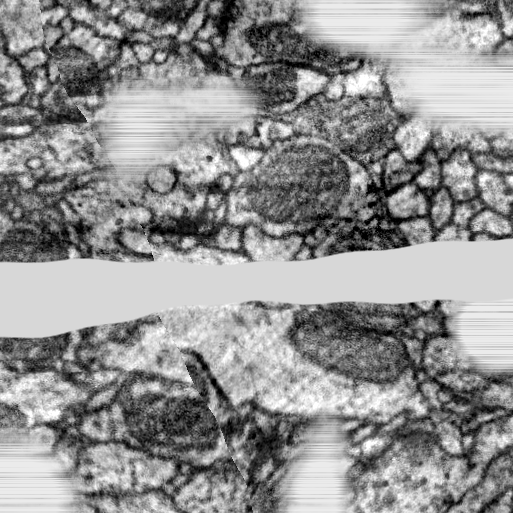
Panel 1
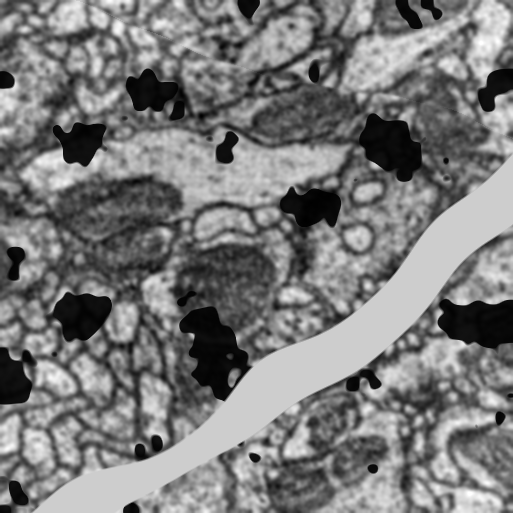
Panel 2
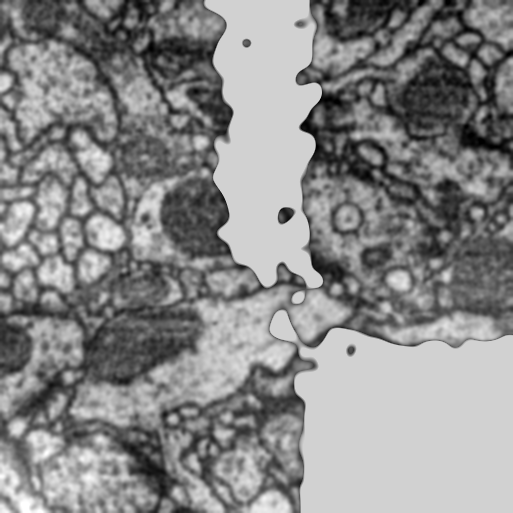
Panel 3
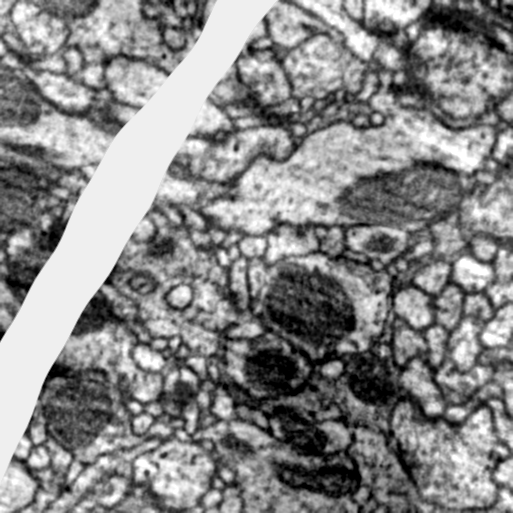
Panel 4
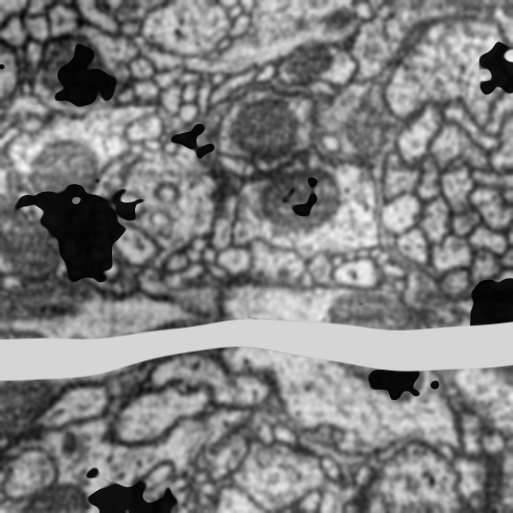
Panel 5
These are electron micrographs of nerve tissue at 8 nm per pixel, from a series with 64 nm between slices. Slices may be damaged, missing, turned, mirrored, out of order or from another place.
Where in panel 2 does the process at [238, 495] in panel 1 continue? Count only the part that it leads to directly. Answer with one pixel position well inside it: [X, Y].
[214, 75]

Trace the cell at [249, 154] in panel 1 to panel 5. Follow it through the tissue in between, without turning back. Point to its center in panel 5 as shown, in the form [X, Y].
[241, 168]

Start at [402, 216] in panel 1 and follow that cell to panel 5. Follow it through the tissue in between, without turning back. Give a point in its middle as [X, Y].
[399, 215]

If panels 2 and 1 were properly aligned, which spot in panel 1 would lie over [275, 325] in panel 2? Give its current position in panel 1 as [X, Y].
[271, 137]

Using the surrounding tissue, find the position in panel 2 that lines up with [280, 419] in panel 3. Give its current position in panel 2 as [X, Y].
[209, 90]

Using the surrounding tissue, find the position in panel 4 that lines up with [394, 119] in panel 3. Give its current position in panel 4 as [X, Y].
[121, 388]

